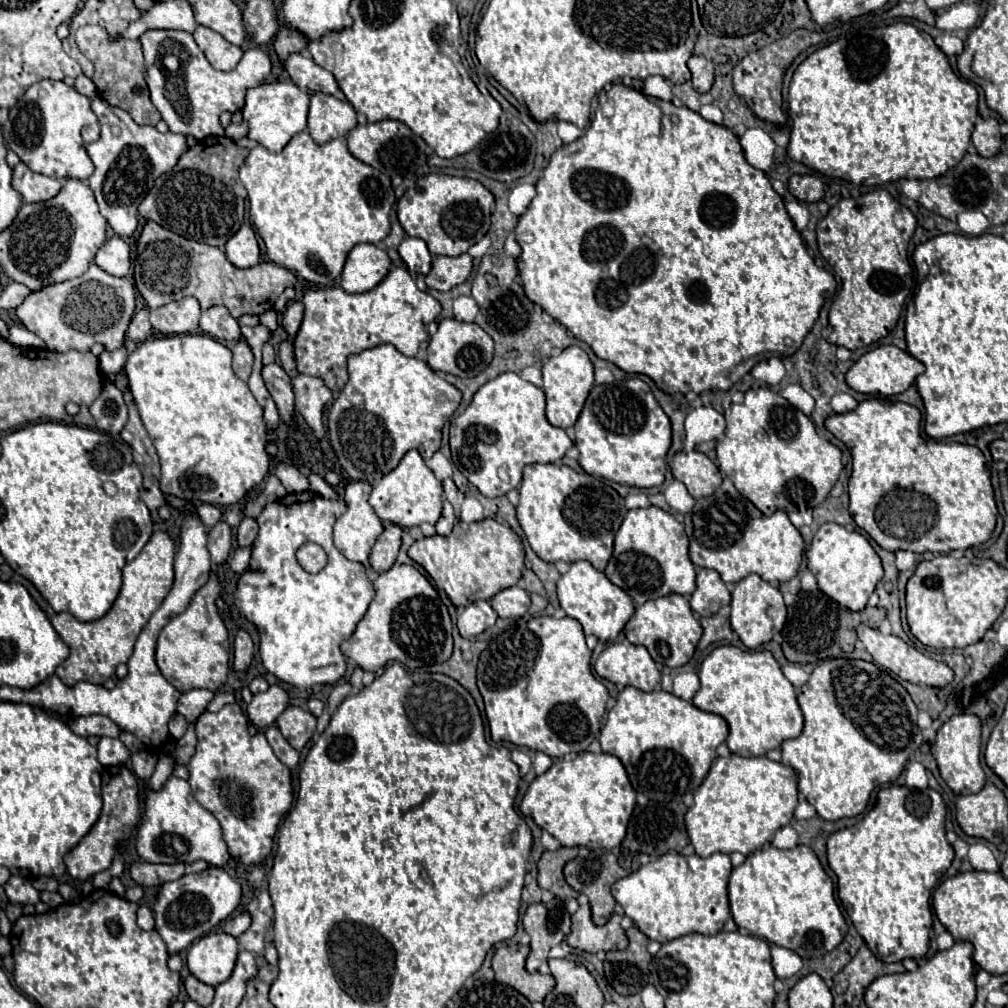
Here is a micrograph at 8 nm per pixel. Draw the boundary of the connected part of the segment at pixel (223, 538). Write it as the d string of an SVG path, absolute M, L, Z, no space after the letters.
M217 522L207 534L207 550L211 554L213 564L221 564L227 560L231 550L231 528L227 522Z

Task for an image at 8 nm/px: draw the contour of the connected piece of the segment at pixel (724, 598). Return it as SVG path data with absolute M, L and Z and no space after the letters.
M697 568L697 590L691 594L691 610L699 616L711 616L717 614L721 606L727 606L731 600L731 594L725 586L725 582L719 578L715 570Z

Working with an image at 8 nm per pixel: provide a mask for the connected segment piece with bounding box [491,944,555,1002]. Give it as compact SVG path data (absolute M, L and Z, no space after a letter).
M503 944L493 954L493 970L495 980L507 984L521 992L529 1002L541 1002L545 994L553 988L555 980L551 974L529 974L525 970L525 960L529 954L529 946L523 944Z

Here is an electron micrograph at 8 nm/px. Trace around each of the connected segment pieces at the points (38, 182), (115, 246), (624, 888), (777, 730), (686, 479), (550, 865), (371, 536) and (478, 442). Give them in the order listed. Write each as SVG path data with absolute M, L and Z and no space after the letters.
M23 162L13 168L13 188L23 196L23 202L43 202L61 190L57 178L31 172Z
M121 236L109 238L95 254L95 264L111 276L125 276L131 268L129 244Z
M721 852L707 858L693 854L691 866L689 858L681 854L665 854L655 862L641 866L633 874L617 880L613 884L613 898L623 906L625 916L629 916L637 928L649 940L659 944L693 932L713 936L723 930L723 924L729 918L727 880L731 868L729 856Z
M737 646L715 648L699 668L701 688L693 696L699 710L719 714L729 724L725 744L737 756L763 756L781 746L787 738L797 738L803 730L803 712L797 704L795 688L783 676L777 660L767 650L747 652Z
M677 452L671 460L673 476L683 482L689 494L699 500L711 496L721 486L719 468L703 452Z
M559 848L555 852L543 852L537 868L537 884L543 890L549 890L551 894L555 894L559 900L567 900L567 898L577 898L579 894L569 888L569 884L563 880L563 866L573 860L577 856L579 848Z
M349 482L345 490L347 512L337 518L333 528L335 546L343 552L343 556L353 562L361 562L367 568L369 552L377 536L383 532L381 520L375 516L373 508L367 502L369 494L369 482Z
M503 372L501 376L489 380L487 384L483 384L471 404L465 408L463 414L459 414L457 418L451 420L451 438L449 438L449 446L451 446L451 456L453 456L453 464L457 466L457 470L473 484L477 486L477 490L483 496L503 496L513 488L519 486L521 482L521 472L525 464L549 464L549 462L557 462L565 456L565 452L573 446L573 442L569 440L569 436L565 434L565 430L555 428L547 422L545 418L545 394L541 388L533 386L531 382L523 380L519 374L515 372Z

